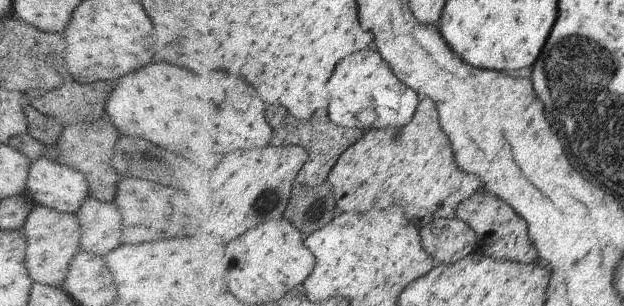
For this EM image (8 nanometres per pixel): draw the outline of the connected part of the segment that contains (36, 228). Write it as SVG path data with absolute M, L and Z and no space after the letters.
M35 205L20 230L27 242L26 267L35 283L52 287L63 286L69 264L80 251L80 220L75 214L69 214L43 205Z

